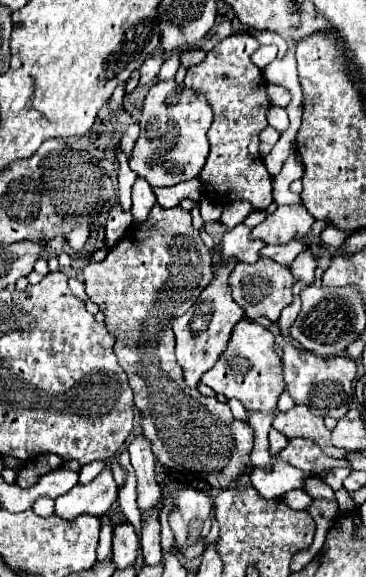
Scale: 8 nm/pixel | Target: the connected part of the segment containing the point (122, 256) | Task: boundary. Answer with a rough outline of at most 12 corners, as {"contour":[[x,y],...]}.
{"contour":[[156,204],[82,274],[166,466],[230,488],[254,432],[188,388],[172,320],[214,278]]}

